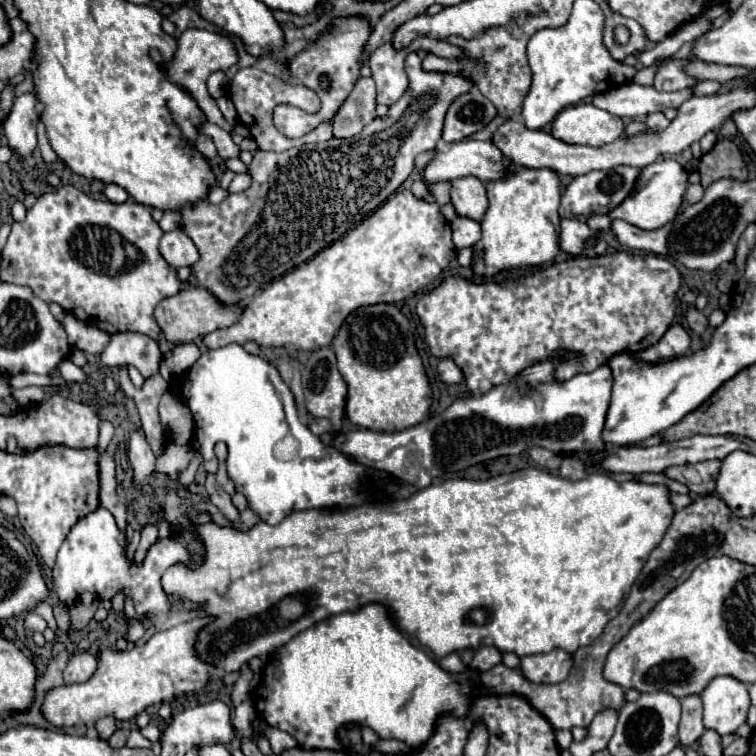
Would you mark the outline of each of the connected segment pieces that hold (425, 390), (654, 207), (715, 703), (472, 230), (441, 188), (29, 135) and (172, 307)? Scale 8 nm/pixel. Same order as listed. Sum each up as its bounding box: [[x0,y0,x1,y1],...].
[[331,303,433,431],[609,159,687,229],[703,675,751,735],[449,215,481,249],[429,182,451,205],[3,93,43,159],[153,287,241,343]]

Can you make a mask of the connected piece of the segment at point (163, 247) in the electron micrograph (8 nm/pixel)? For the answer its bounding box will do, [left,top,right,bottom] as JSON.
[159,231,199,267]

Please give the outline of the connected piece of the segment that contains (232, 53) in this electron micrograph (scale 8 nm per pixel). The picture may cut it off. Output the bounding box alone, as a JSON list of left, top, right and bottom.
[167,29,250,138]

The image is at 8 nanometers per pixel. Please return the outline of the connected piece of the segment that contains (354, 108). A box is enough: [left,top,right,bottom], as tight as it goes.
[333,77,375,139]

